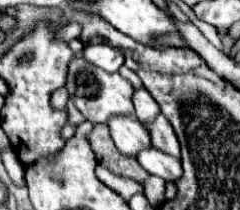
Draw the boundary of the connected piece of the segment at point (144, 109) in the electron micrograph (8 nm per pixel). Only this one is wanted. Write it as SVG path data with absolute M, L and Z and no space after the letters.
M140 89L134 93L134 107L136 107L136 117L148 125L156 119L156 115L160 113L160 107L156 105L156 101L150 97L150 93L146 89Z

